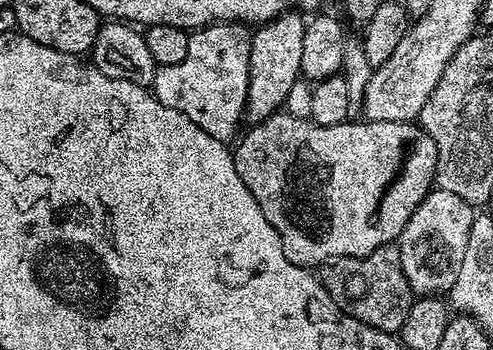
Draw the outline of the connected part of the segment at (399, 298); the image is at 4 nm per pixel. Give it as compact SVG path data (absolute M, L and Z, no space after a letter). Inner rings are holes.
M396 244L379 246L361 258L335 258L333 262L323 263L319 267L318 277L342 312L387 334L400 331L414 301L412 288L399 264Z

